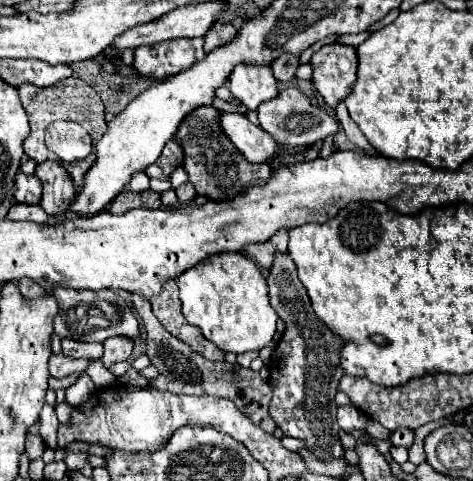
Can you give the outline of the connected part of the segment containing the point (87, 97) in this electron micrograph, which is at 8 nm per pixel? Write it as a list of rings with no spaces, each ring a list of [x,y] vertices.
[[[71,76],[71,78],[59,80],[59,84],[53,84],[47,88],[21,84],[17,90],[19,90],[21,102],[29,116],[29,126],[31,126],[31,136],[25,140],[23,148],[25,148],[25,154],[35,162],[45,162],[49,158],[55,158],[55,154],[51,150],[47,150],[47,146],[45,146],[45,128],[47,128],[47,124],[51,124],[55,120],[69,120],[69,122],[83,126],[91,134],[93,142],[99,142],[103,132],[107,132],[103,102],[101,102],[99,94],[89,84],[85,84],[81,78]]]

